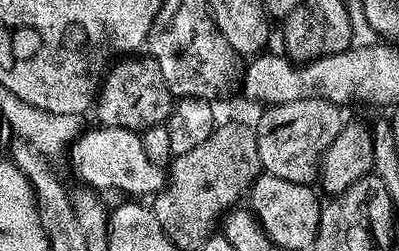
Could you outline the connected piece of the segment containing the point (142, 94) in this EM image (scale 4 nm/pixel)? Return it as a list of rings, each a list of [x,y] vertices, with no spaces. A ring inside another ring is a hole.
[[[140,55],[117,60],[109,68],[98,94],[101,126],[109,129],[143,131],[155,125],[165,124],[172,114],[174,98],[166,87],[166,79],[162,79],[162,71],[158,63],[151,55],[136,56]]]

